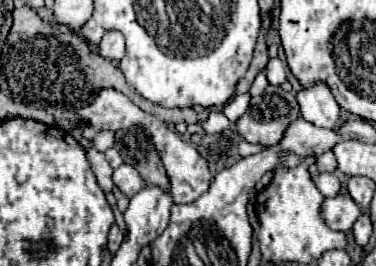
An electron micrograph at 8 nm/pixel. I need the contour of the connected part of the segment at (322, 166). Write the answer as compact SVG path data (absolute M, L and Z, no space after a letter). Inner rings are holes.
M323 152L315 158L315 166L319 172L335 172L337 168L337 160L333 160L333 152Z

